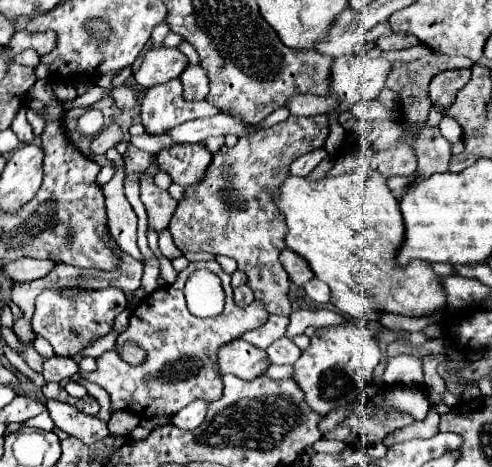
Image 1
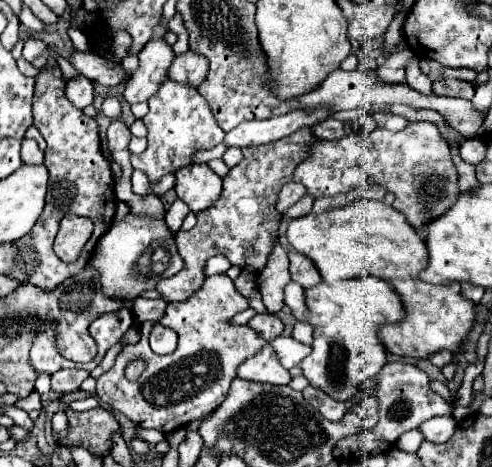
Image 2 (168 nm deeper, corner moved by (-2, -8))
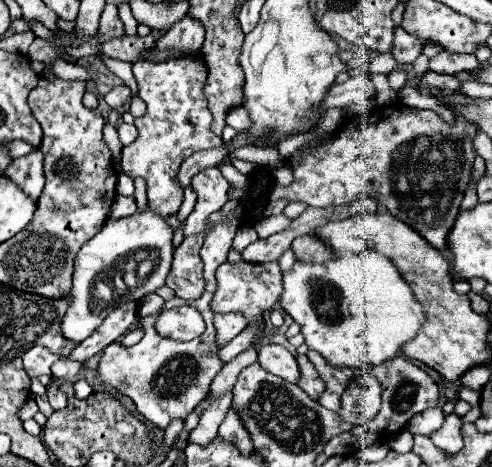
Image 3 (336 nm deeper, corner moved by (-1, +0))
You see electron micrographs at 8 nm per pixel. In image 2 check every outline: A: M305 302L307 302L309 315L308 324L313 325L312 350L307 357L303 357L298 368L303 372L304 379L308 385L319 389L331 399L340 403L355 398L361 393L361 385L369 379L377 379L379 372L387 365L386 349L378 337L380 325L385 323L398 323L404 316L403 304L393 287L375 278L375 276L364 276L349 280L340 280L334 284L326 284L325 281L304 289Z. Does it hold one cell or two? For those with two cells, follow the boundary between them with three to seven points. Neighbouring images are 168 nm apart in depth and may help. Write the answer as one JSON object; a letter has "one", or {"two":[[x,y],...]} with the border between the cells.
{"A":"one"}

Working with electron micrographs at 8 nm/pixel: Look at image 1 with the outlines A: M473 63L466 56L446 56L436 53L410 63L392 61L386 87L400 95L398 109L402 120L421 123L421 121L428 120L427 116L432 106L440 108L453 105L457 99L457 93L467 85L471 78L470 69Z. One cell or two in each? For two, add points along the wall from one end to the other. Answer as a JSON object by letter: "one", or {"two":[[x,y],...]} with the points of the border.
{"A":{"two":[[469,69],[453,68],[437,73],[428,83],[429,101],[433,105]]}}

